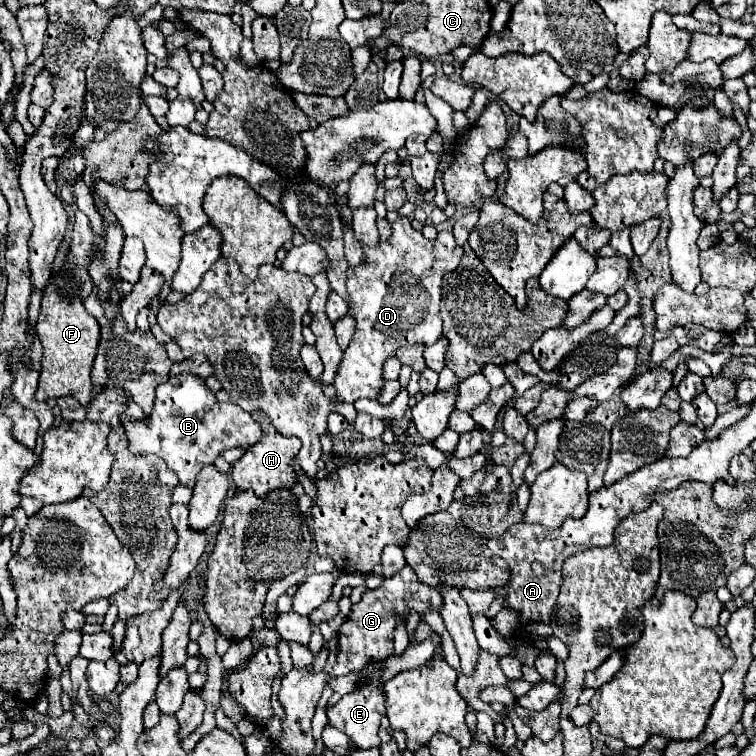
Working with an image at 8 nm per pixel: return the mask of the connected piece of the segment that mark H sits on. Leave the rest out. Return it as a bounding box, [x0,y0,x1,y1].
[232,411,300,497]

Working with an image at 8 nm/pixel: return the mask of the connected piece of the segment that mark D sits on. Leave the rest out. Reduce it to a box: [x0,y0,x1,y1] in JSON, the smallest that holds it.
[334,217,462,403]

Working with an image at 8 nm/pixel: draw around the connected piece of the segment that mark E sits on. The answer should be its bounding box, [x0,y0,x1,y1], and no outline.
[328,661,386,749]

